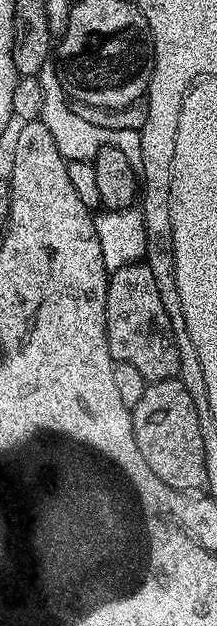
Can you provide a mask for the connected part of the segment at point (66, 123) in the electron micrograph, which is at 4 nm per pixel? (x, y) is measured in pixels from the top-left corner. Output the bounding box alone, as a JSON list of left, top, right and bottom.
[38,58,142,163]

